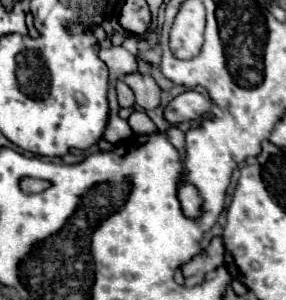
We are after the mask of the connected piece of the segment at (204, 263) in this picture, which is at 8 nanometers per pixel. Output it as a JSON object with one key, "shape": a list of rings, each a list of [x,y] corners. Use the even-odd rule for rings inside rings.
{"shape":[[[214,237],[202,253],[198,253],[196,257],[192,257],[192,261],[182,265],[182,273],[184,277],[196,275],[196,273],[212,273],[222,263],[224,263],[224,243],[222,243],[222,237]]]}

